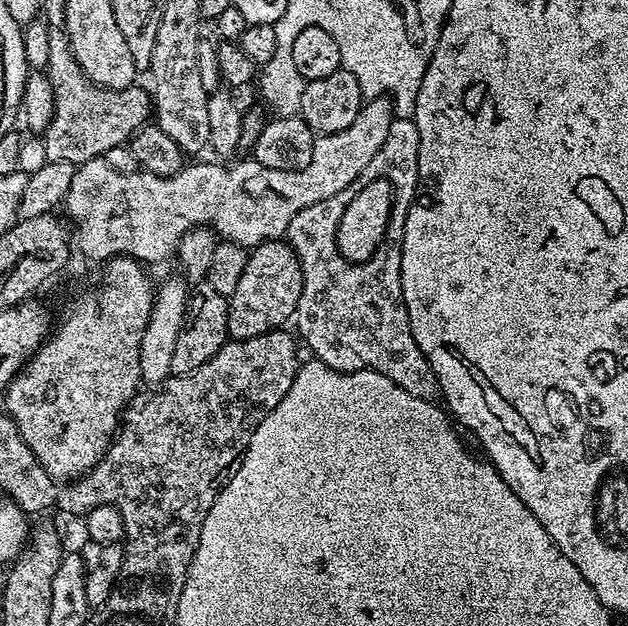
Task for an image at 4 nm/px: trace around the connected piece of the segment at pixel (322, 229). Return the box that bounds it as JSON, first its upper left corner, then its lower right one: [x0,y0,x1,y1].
[284,118,439,401]

